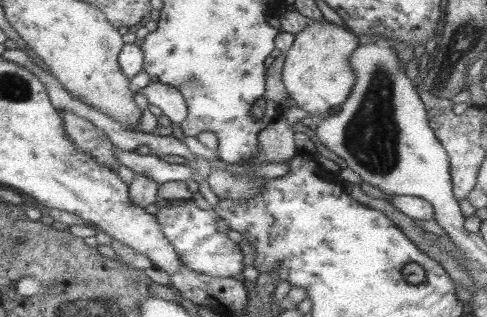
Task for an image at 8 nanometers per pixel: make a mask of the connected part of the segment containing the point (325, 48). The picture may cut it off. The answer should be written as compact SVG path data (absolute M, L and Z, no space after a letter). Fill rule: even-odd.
M309 20L301 31L294 34L292 45L284 52L281 80L299 109L313 116L341 105L355 84L349 59L358 46L359 40L352 32L327 20Z

